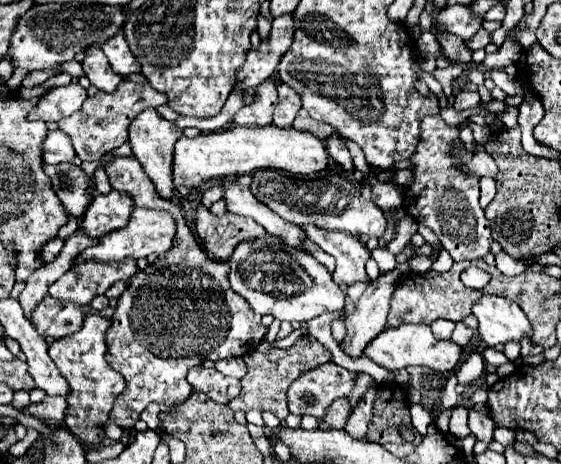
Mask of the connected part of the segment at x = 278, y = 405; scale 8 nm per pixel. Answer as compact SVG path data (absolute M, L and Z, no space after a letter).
M304 335L290 349L270 349L268 353L252 351L244 357L244 361L248 365L248 373L242 379L240 395L230 401L230 409L232 411L244 411L244 413L250 409L272 411L280 421L284 421L286 415L290 413L286 393L288 393L288 387L292 385L292 381L298 379L304 371L332 361L332 353L322 343L318 343L316 339Z

